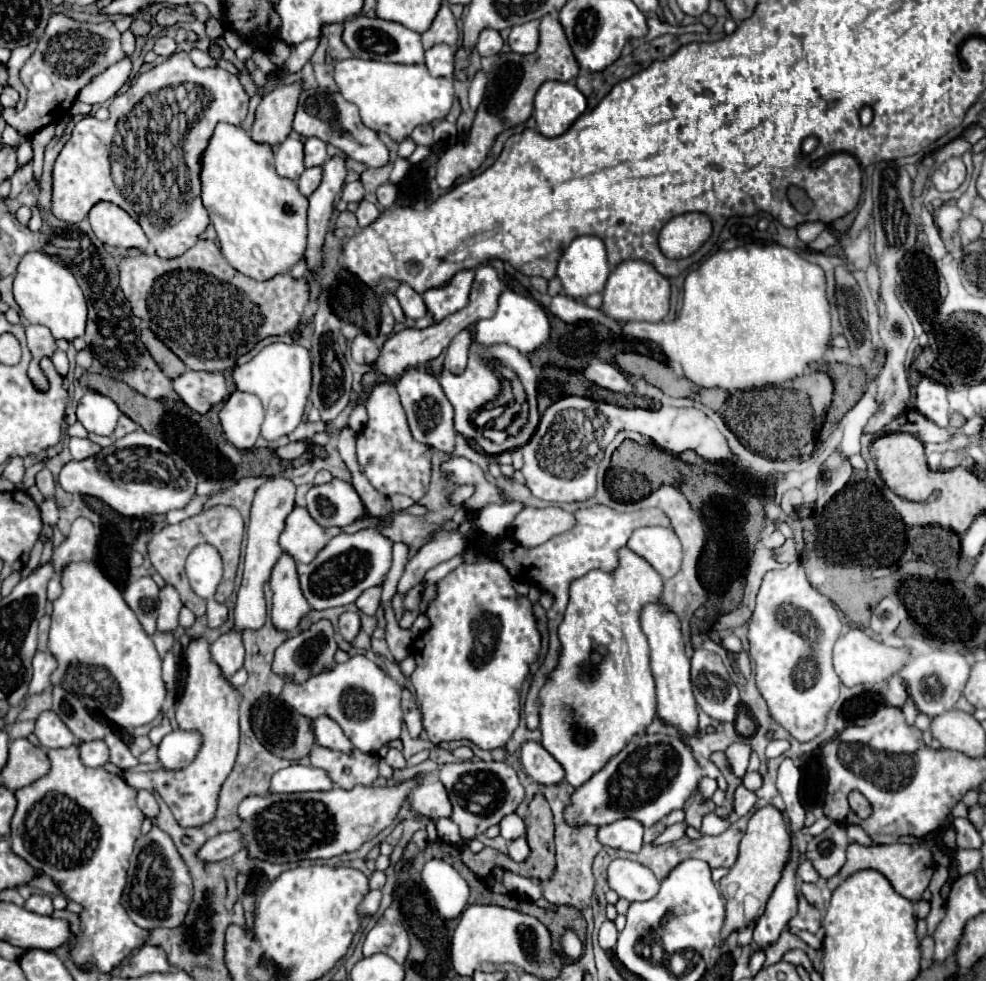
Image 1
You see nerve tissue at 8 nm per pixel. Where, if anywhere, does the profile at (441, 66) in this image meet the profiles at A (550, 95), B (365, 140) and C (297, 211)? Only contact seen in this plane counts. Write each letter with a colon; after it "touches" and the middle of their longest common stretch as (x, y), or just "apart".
A: apart
B: apart
C: apart

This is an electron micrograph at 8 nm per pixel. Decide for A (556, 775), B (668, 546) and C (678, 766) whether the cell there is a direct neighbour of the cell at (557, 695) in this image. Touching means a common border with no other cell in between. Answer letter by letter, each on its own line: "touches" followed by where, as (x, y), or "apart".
A: touches (554, 759)
B: touches (646, 561)
C: touches (608, 760)

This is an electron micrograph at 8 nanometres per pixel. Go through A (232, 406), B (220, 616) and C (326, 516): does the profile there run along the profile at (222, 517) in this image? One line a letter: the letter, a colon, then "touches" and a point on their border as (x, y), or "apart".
A: apart
B: touches (219, 601)
C: apart

